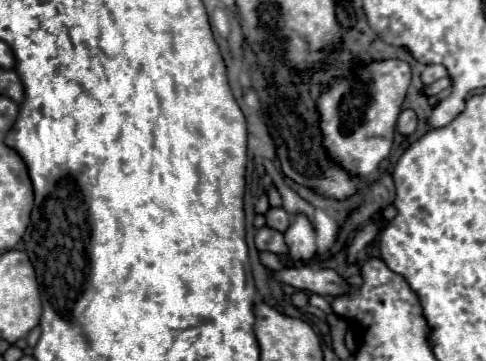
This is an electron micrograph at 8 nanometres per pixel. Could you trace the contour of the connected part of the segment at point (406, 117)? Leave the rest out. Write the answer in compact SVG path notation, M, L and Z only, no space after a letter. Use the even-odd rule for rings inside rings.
M404 109L398 117L398 133L400 135L412 135L418 127L418 115L412 109Z

